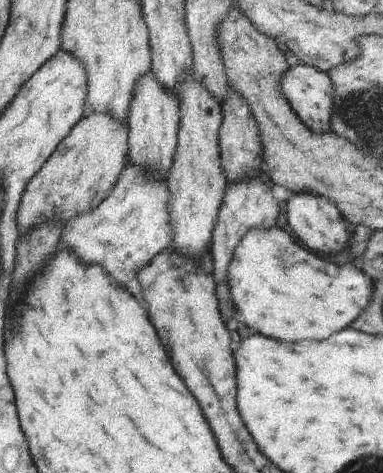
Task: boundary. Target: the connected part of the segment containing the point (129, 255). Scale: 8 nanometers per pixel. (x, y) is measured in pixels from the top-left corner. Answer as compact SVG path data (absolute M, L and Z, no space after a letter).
M125 165L107 197L89 213L71 217L63 223L59 247L75 253L81 265L99 265L119 287L139 293L137 271L173 241L173 229L167 211L169 189L165 183Z

